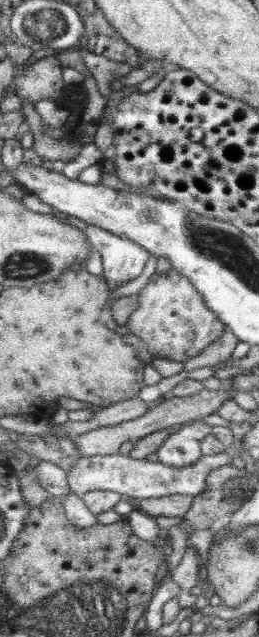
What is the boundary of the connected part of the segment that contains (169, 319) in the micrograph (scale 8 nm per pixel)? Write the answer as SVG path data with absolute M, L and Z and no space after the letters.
M173 268L163 275L155 272L139 296L139 307L131 313L125 325L129 333L145 342L153 358L185 363L187 359L215 342L226 329L218 316L207 308L203 297L195 290L190 280L179 275Z

